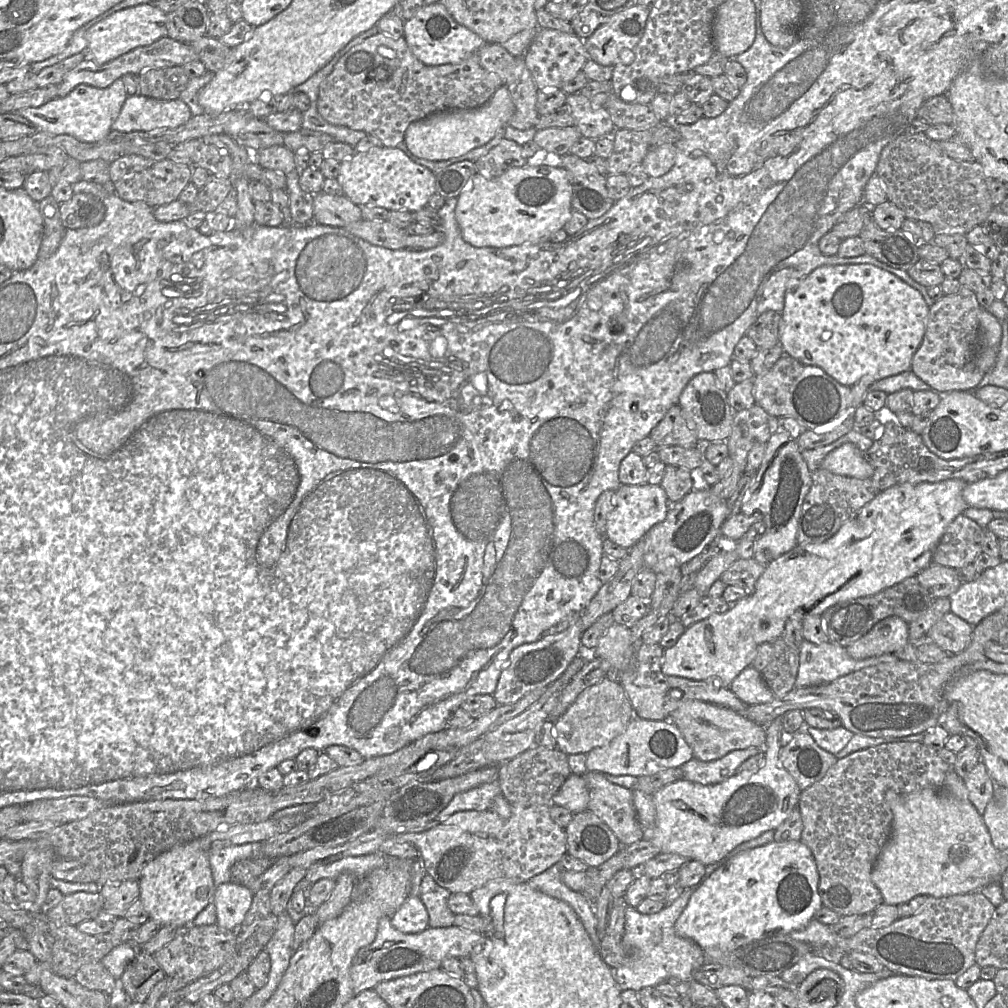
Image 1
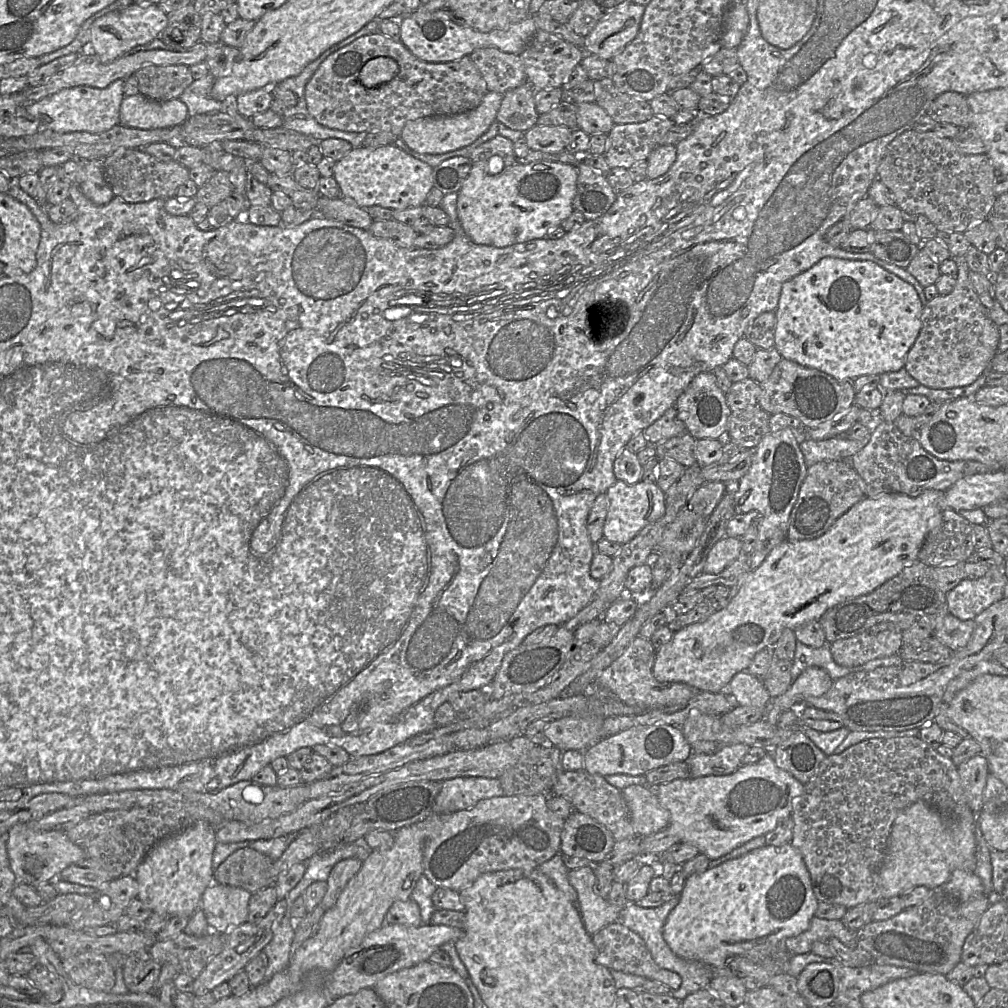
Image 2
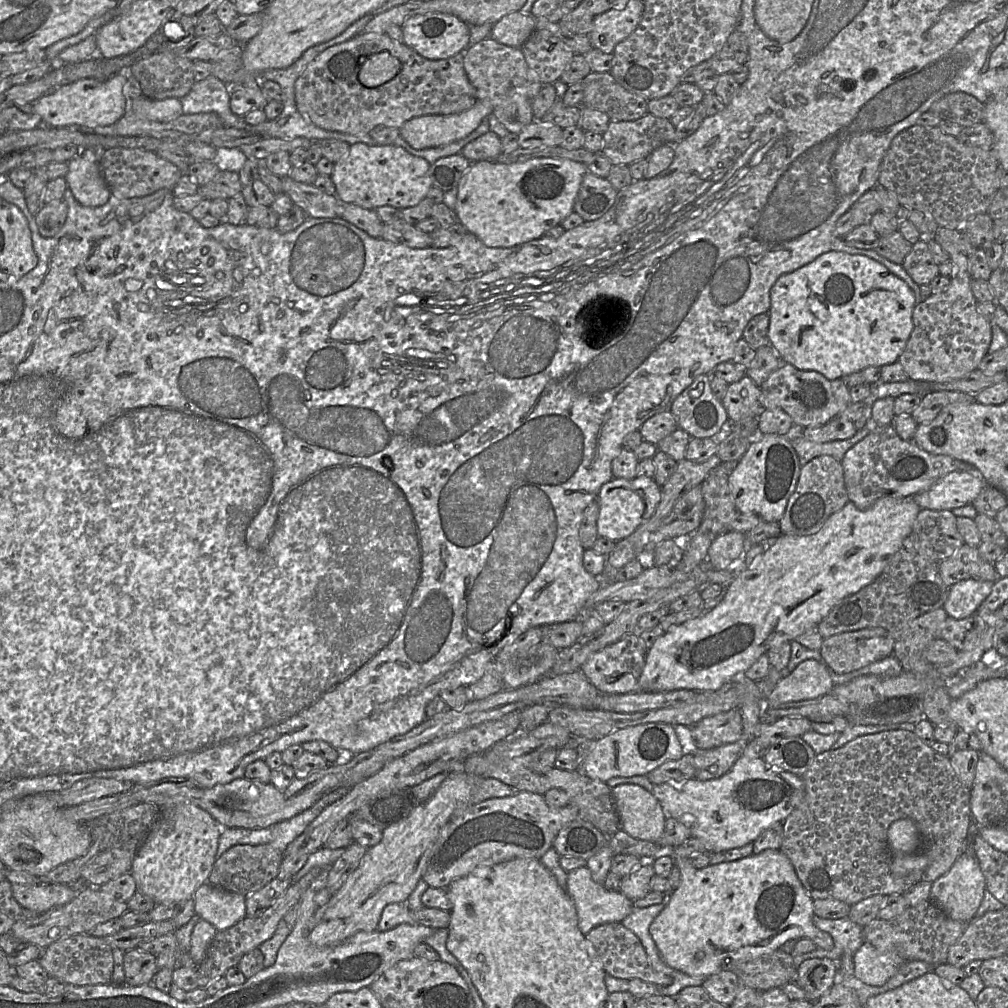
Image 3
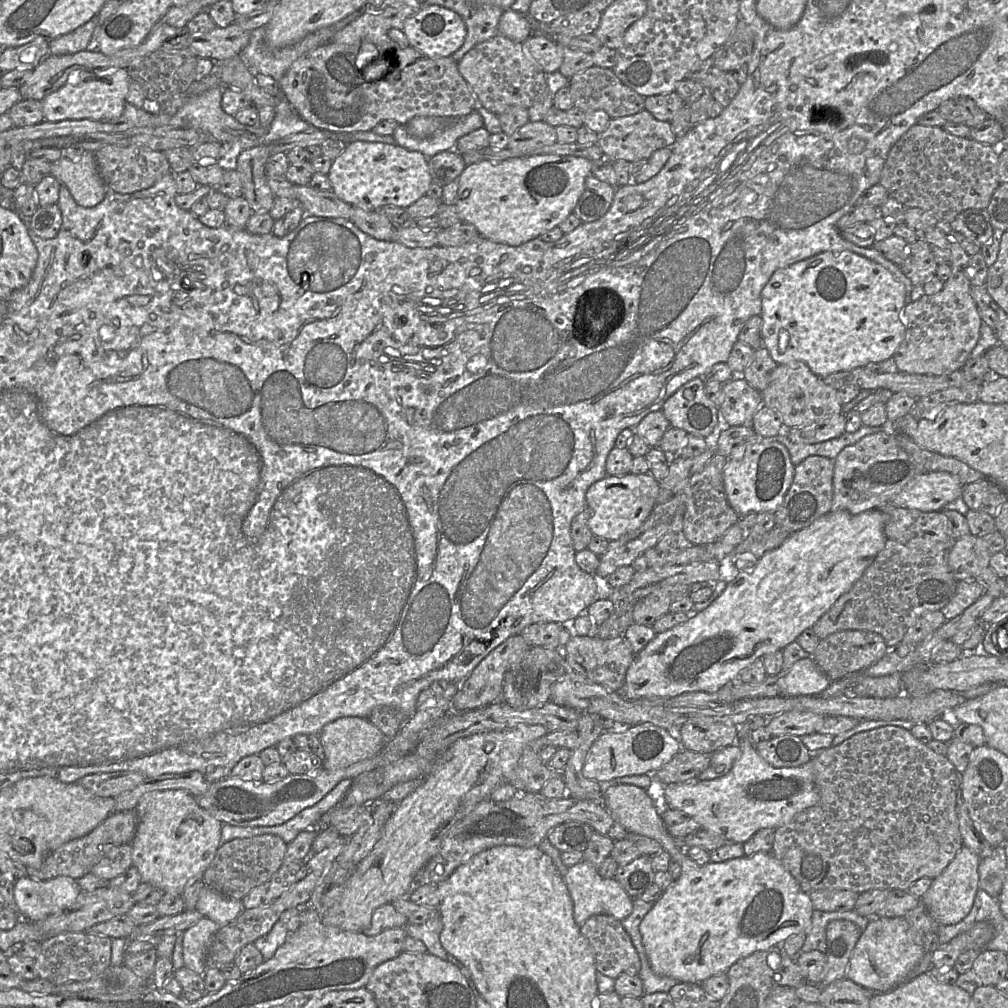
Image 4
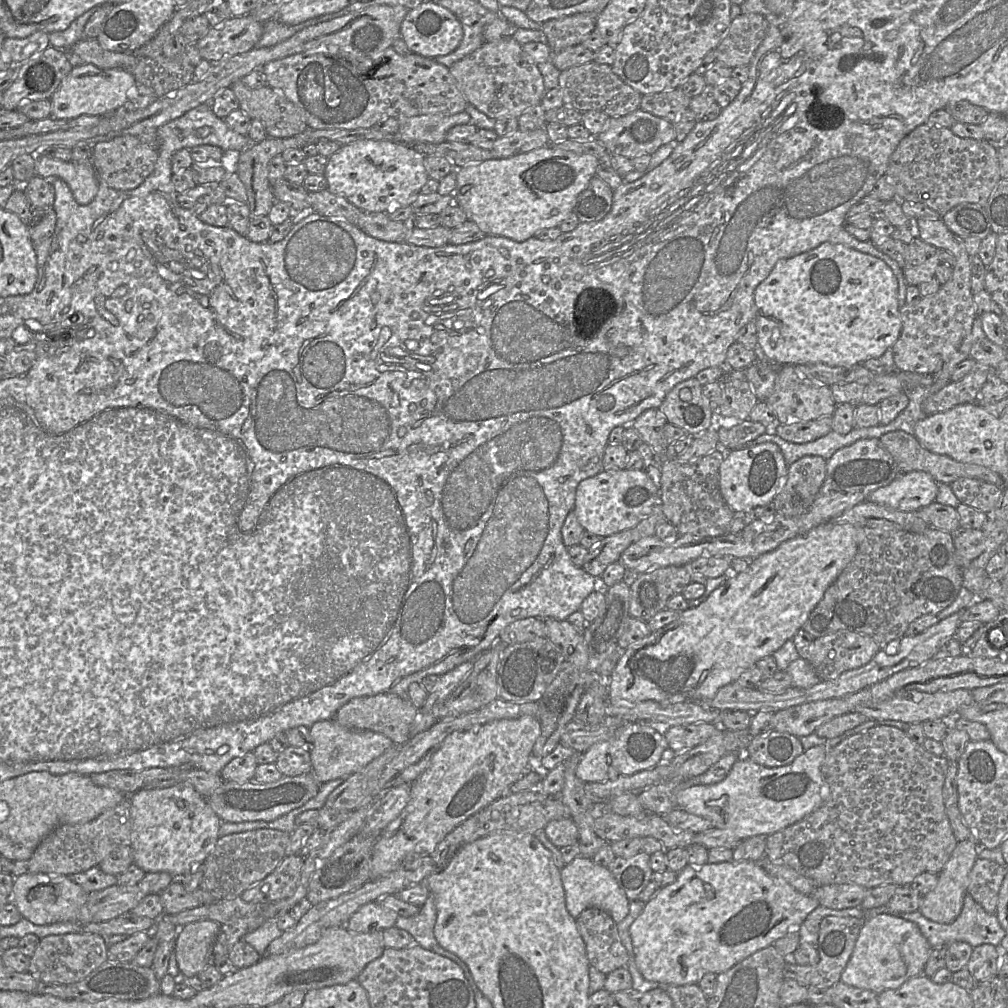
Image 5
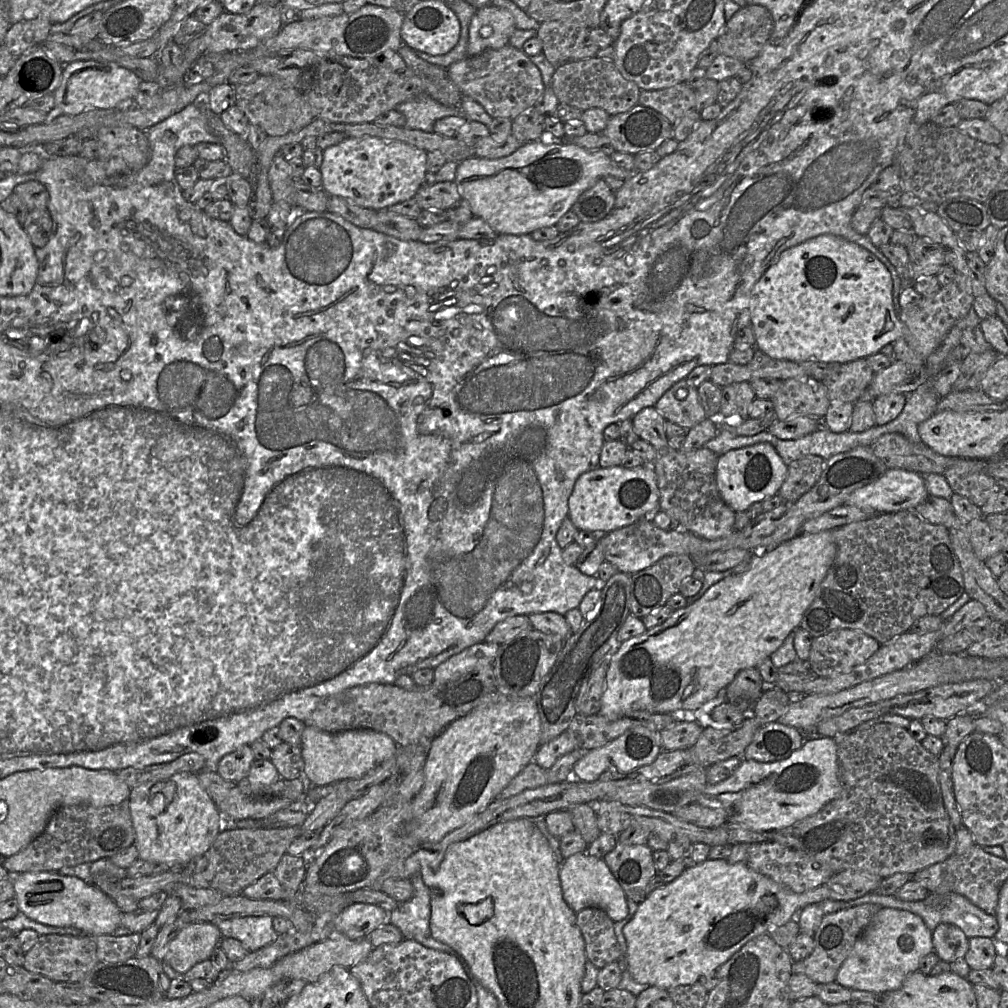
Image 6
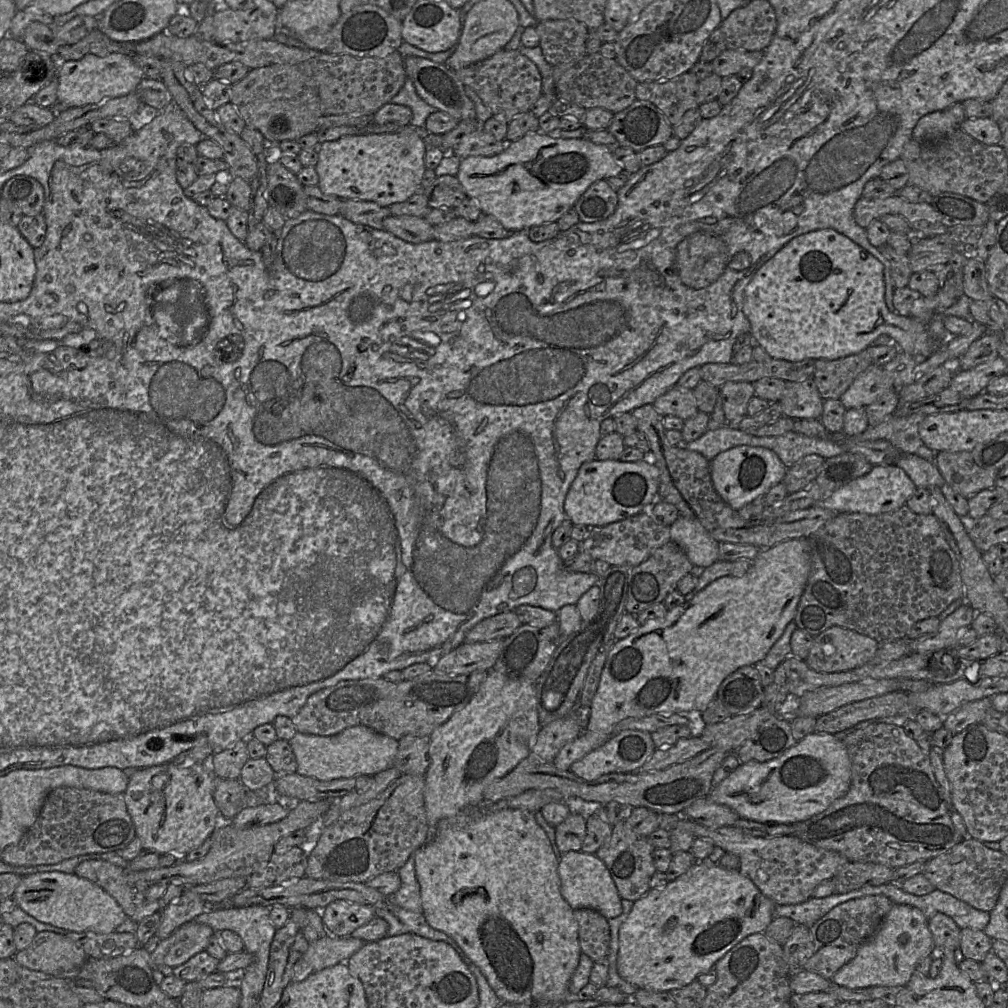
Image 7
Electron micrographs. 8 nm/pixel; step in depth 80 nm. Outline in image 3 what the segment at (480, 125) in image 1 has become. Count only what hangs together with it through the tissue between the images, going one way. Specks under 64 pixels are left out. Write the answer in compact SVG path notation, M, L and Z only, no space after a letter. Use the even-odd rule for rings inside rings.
M478 100L473 107L462 113L452 115L428 114L414 117L402 125L399 135L415 149L445 146L468 136L480 125L483 119L493 112L494 108L489 100Z

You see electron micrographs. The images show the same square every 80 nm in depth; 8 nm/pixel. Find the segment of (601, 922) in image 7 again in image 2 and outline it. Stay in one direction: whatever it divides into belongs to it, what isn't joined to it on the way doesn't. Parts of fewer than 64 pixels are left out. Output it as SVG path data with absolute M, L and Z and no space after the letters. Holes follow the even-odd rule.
M616 921L605 926L591 935L591 939L597 950L599 962L608 969L659 981L672 990L680 987L681 977L673 971L660 968L653 960L643 939L637 933L624 926L622 922Z

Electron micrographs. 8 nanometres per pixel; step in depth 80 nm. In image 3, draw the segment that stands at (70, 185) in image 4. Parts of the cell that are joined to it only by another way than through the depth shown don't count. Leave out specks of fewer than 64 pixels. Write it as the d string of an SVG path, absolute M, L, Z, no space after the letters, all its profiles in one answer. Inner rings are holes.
M82 150L68 166L64 179L79 204L96 208L109 201L112 194L101 173L100 150Z

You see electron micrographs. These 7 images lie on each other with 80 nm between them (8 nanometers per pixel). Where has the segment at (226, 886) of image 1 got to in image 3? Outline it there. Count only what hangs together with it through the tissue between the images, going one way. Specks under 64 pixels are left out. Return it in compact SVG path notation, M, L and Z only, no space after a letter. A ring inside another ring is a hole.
M208 883L194 893L195 912L220 930L225 930L246 917L246 896L226 891Z

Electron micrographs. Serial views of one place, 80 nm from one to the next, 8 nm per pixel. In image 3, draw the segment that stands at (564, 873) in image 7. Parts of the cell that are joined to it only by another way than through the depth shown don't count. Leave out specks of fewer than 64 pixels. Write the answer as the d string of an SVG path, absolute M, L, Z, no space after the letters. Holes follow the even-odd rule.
M587 866L568 872L566 891L574 902L584 935L598 925L621 922L633 907L633 901L621 891L609 891L596 883Z

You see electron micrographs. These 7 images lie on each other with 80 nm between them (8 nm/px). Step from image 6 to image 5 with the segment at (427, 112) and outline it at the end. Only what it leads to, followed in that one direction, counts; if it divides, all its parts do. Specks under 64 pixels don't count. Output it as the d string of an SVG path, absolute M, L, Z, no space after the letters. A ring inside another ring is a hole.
M466 112L457 114L424 114L418 116L399 116L397 137L405 144L415 142L441 143L446 140L447 132L455 125L470 123Z

